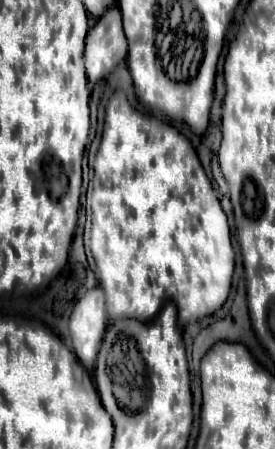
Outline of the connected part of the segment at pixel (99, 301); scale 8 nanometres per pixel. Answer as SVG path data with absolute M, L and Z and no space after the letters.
M96 287L76 303L68 323L74 353L90 373L94 371L96 351L100 351L100 343L104 339L106 327L108 327L106 299L104 299L104 291Z

